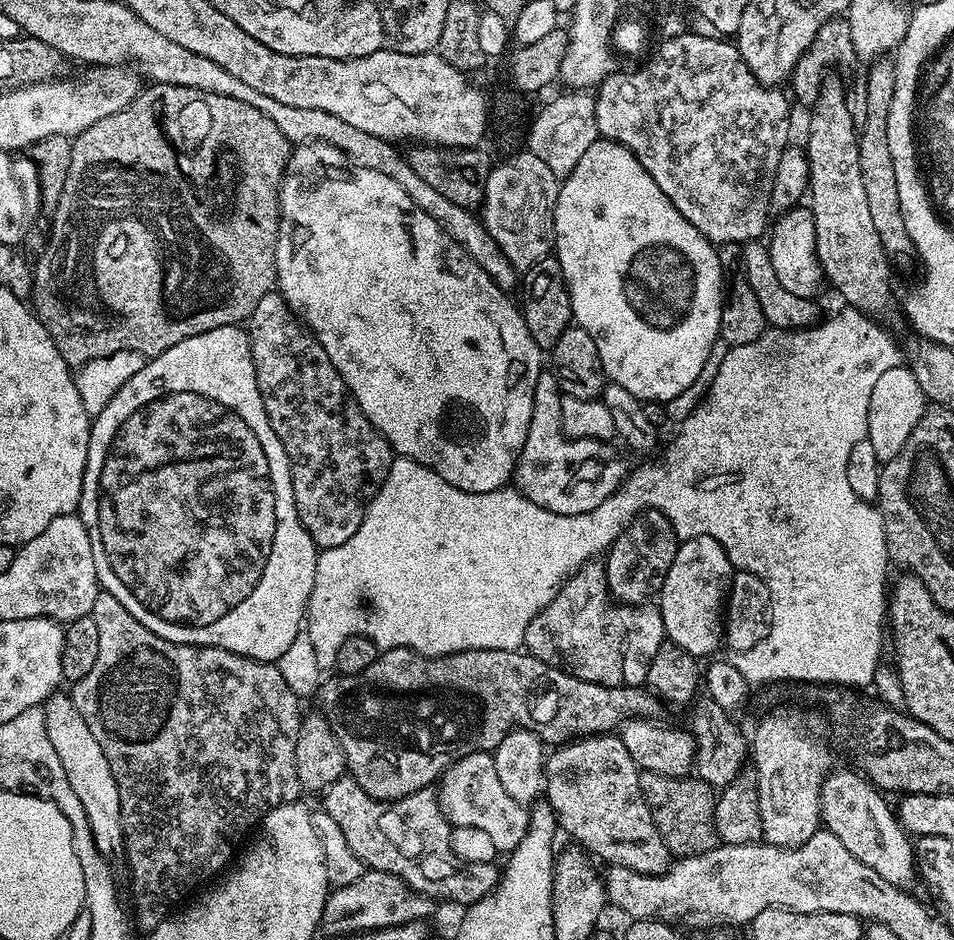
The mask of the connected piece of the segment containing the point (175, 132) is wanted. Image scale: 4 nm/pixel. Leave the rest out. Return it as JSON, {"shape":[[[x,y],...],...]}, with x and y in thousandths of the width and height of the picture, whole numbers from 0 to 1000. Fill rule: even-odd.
{"shape":[[[156,88],[131,115],[124,117],[124,121],[115,121],[111,126],[99,130],[99,134],[94,134],[89,140],[85,140],[83,145],[79,146],[75,149],[75,163],[73,164],[73,185],[69,185],[65,206],[61,211],[58,221],[53,222],[52,226],[52,230],[55,230],[55,248],[50,251],[50,261],[47,262],[42,278],[37,278],[34,291],[34,314],[31,316],[34,331],[44,343],[44,347],[48,347],[48,355],[52,355],[61,377],[65,377],[67,384],[77,393],[82,394],[90,385],[99,385],[99,381],[111,381],[115,377],[128,372],[148,374],[151,380],[158,381],[167,377],[167,374],[178,372],[178,368],[187,368],[187,364],[191,364],[195,360],[203,360],[203,355],[216,355],[216,351],[229,351],[229,347],[255,346],[259,341],[261,334],[266,330],[266,326],[270,326],[275,313],[286,310],[291,302],[289,296],[289,263],[291,262],[291,253],[296,249],[294,241],[294,231],[296,229],[294,223],[294,196],[298,193],[298,182],[302,176],[302,169],[306,167],[307,156],[306,150],[300,147],[300,143],[296,143],[296,138],[291,138],[291,134],[287,134],[287,130],[283,130],[283,126],[279,126],[273,117],[266,117],[262,113],[258,113],[258,109],[249,109],[247,104],[237,104],[219,98],[212,101],[208,96],[195,91],[161,88]],[[197,115],[202,115],[205,118],[210,132],[197,132]]]}

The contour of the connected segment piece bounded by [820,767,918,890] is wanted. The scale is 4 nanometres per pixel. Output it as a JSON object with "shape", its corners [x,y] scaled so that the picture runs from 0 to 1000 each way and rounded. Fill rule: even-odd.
{"shape":[[[890,817],[869,820],[860,831],[860,871],[863,880],[874,886],[878,896],[883,896],[883,900],[887,900],[899,917],[912,921],[916,930],[929,934],[933,943],[955,946],[955,940],[962,936],[962,924],[953,886],[943,880],[936,856],[934,860],[927,852],[928,844],[909,826]]]}

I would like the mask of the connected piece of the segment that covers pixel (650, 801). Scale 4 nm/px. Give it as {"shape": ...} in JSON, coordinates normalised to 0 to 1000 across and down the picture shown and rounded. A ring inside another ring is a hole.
{"shape":[[[672,820],[673,847],[694,896],[698,896],[705,912],[731,911],[752,901],[753,890],[748,879],[748,862],[752,844],[740,831],[721,826],[691,826],[684,821]]]}

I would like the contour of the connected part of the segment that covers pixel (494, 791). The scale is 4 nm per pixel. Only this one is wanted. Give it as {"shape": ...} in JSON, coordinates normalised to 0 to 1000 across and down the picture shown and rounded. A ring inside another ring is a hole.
{"shape":[[[494,800],[476,810],[459,831],[461,861],[475,879],[498,879],[518,896],[521,907],[535,909],[551,891],[555,861],[530,845],[518,819],[516,800]]]}

